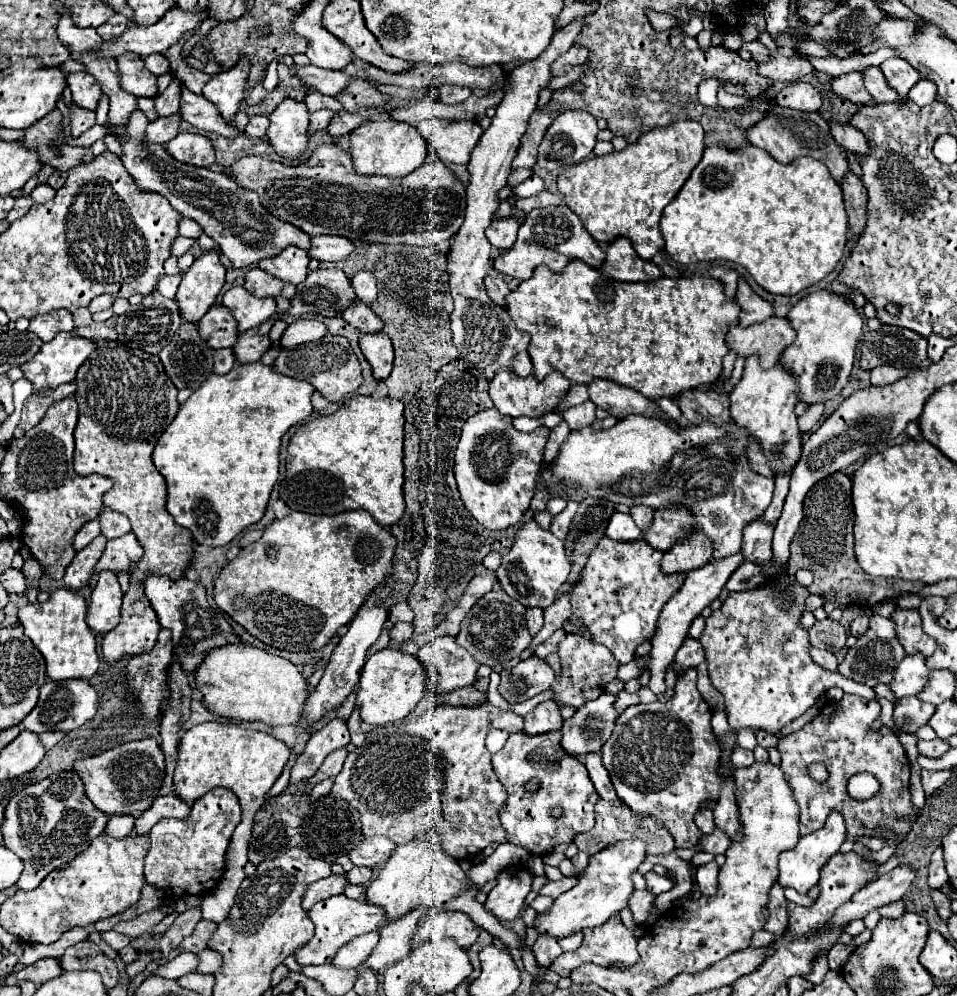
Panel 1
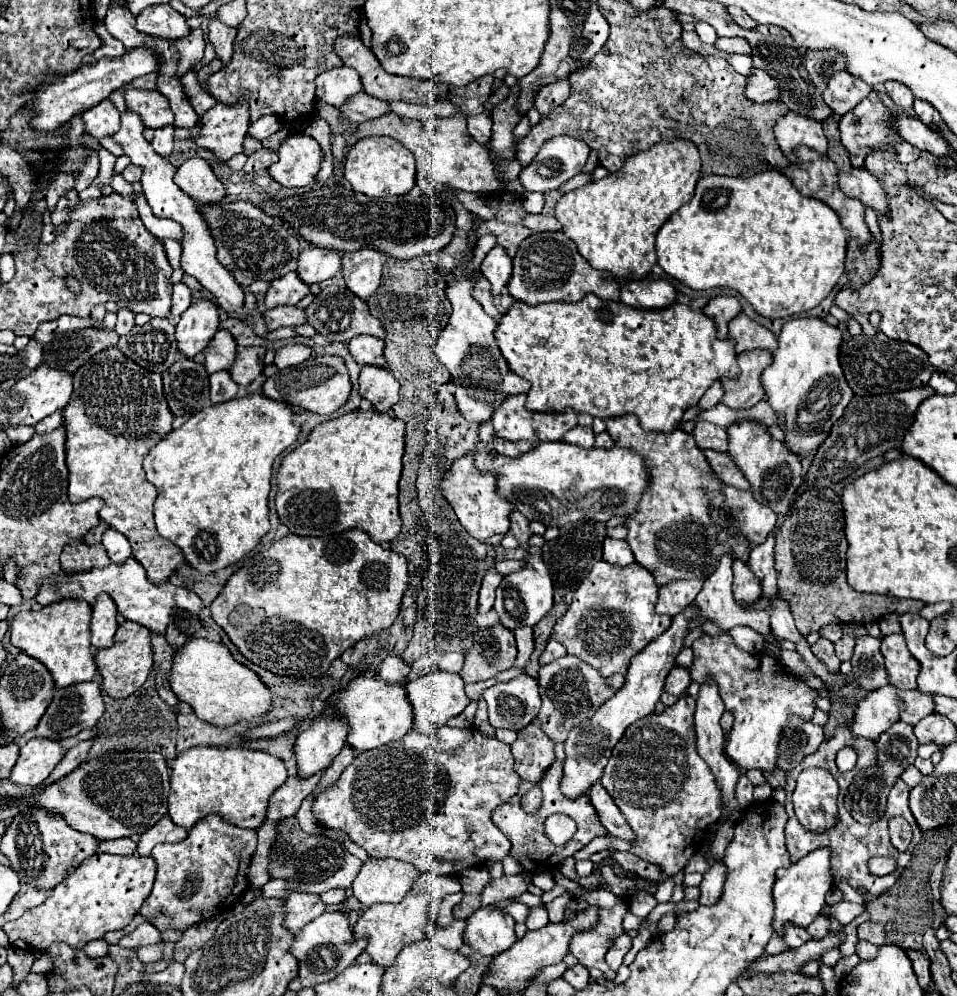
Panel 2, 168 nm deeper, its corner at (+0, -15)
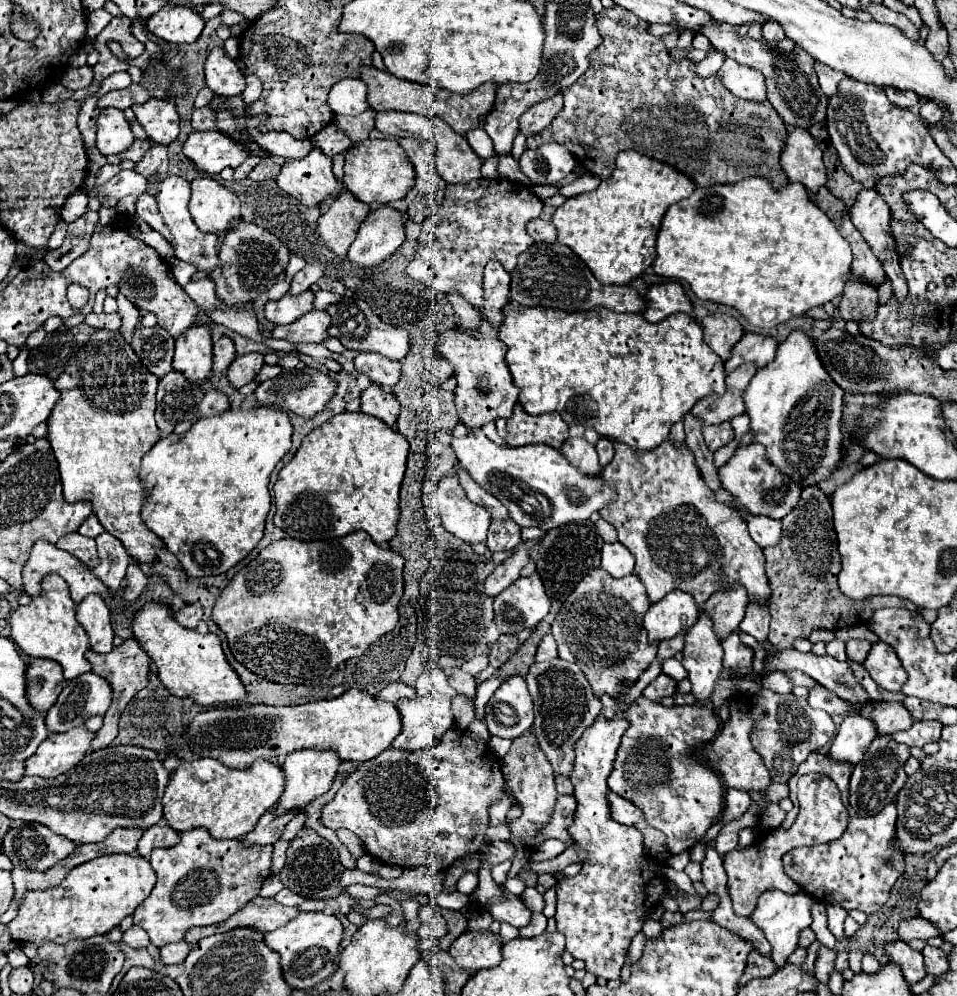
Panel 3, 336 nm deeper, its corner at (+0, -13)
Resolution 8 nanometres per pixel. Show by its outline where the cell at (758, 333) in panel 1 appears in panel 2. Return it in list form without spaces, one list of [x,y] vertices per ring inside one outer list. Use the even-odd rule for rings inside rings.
[[[765,349],[745,351],[737,355],[737,363],[739,363],[739,377],[721,379],[725,387],[725,395],[721,403],[725,403],[731,409],[749,409],[765,399],[761,373],[765,367],[773,363],[773,353]]]

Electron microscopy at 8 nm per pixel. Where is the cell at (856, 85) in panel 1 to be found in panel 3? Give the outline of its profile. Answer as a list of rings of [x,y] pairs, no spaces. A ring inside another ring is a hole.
[[[815,61],[815,73],[817,73],[819,85],[827,97],[833,97],[833,93],[837,93],[837,83],[845,77],[845,73],[839,73],[833,67],[821,65],[819,61]]]

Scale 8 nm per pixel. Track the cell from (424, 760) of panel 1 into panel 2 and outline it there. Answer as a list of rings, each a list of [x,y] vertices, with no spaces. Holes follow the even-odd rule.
[[[443,725],[439,727],[433,735],[423,735],[421,731],[411,729],[409,735],[405,735],[399,741],[387,743],[385,747],[377,747],[377,749],[369,749],[359,753],[353,763],[349,767],[345,767],[345,771],[339,777],[339,783],[331,789],[327,789],[325,793],[317,795],[315,803],[313,803],[313,815],[315,819],[325,825],[325,827],[335,827],[335,829],[343,829],[351,841],[355,841],[359,847],[363,847],[369,857],[393,857],[393,859],[401,859],[401,861],[409,861],[413,867],[417,867],[421,873],[435,873],[435,875],[457,875],[463,869],[469,867],[477,867],[477,865],[487,865],[489,861],[503,861],[509,855],[511,843],[509,839],[493,825],[491,821],[491,813],[493,809],[497,809],[499,805],[507,803],[519,787],[519,775],[513,771],[513,753],[511,753],[511,745],[499,741],[497,737],[487,737],[483,735],[479,729],[471,727],[471,729],[457,729],[457,727],[449,727]]]

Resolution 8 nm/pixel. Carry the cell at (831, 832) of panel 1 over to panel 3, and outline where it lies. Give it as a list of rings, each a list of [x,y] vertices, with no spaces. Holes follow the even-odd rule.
[[[765,891],[761,897],[759,897],[759,903],[757,903],[757,909],[751,913],[751,921],[765,933],[767,941],[771,943],[771,961],[775,963],[777,971],[787,963],[789,955],[799,947],[799,933],[801,929],[809,927],[811,925],[811,905],[815,901],[805,895],[805,891],[797,893],[797,895],[787,895],[787,893],[781,893],[781,891]]]

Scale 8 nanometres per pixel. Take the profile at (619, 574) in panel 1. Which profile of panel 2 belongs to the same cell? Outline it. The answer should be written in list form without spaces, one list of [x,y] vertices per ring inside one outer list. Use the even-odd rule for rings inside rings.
[[[597,561],[575,591],[567,613],[557,619],[551,637],[559,641],[569,655],[597,667],[607,677],[613,673],[627,673],[629,659],[671,625],[669,615],[655,613],[657,591],[659,587],[653,573],[639,563],[619,567],[607,561]]]

